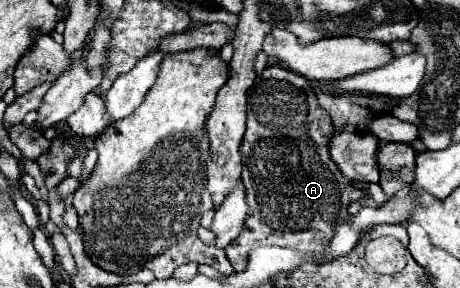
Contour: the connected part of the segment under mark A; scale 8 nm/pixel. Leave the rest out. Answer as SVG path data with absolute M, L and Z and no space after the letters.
M281 66L265 68L247 94L247 132L241 144L243 184L247 194L249 218L243 232L225 248L225 254L235 270L245 270L249 252L257 246L287 246L305 254L321 254L327 246L337 222L349 218L349 204L369 196L365 190L355 188L353 180L345 178L329 154L329 138L335 128L329 114L319 106L315 96L315 84L301 74L295 74Z

